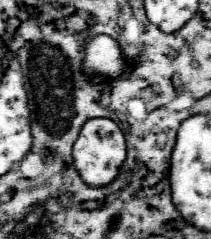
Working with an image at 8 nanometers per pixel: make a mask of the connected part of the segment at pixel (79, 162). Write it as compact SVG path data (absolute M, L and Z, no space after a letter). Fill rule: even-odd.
M109 118L90 119L90 122L86 122L86 126L80 130L72 156L74 156L76 170L80 172L82 180L88 186L106 186L108 182L112 182L112 178L116 178L116 174L120 172L120 166L126 158L124 134L114 120Z

